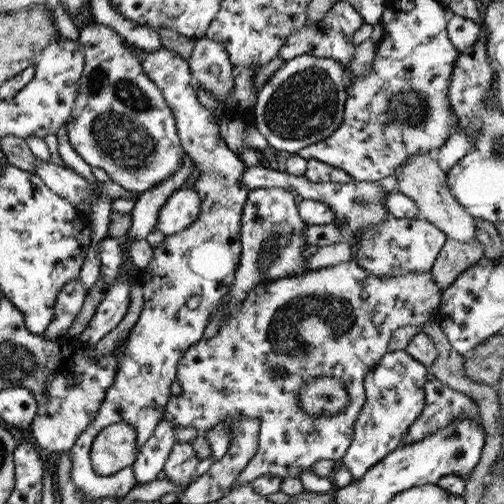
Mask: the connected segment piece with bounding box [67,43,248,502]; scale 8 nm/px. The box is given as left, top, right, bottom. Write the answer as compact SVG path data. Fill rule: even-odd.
M127 44L129 52L141 62L143 72L157 85L165 103L172 109L178 152L185 154L199 172L192 189L199 196L201 205L197 217L187 228L166 236L160 245L152 248L152 256L145 268L133 270L133 281L141 286L143 292L143 308L125 337L123 353L117 355L117 366L121 360L131 360L139 366L139 372L115 371L113 383L105 391L93 420L77 435L75 443L67 451L70 482L85 499L92 502L99 498L121 498L136 486L131 467L122 468L111 476L95 475L90 464L89 448L100 430L125 421L133 425L137 433L135 450L138 454L155 425L163 419L165 405L171 396L169 386L176 378L179 358L191 344L201 339L209 314L233 283L240 258L241 210L248 192L241 181L246 166L221 139L219 123L212 112L205 110L197 101L187 61L162 47L154 52L143 52ZM189 298L197 300L195 308L187 308Z

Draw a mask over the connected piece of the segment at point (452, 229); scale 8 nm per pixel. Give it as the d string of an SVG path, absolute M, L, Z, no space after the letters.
M434 152L427 154L417 154L403 162L396 173L396 187L394 190L411 199L417 208L417 219L423 219L438 228L446 239L457 240L463 244L469 244L476 240L475 223L471 215L451 196L447 184L445 184L445 174L436 162Z

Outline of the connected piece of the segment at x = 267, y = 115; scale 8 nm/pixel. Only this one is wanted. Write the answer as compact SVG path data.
M301 54L283 61L256 92L251 126L265 138L269 147L292 154L325 140L342 120L346 99L343 71L343 65L333 58Z

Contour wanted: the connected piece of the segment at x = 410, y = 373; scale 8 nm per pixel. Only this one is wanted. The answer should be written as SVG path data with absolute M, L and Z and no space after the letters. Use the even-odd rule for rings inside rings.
M404 350L387 352L363 376L365 402L355 418L351 444L341 457L341 464L351 473L351 480L361 479L383 457L395 451L407 436L408 428L423 409L423 383L429 378L427 367L409 356Z

